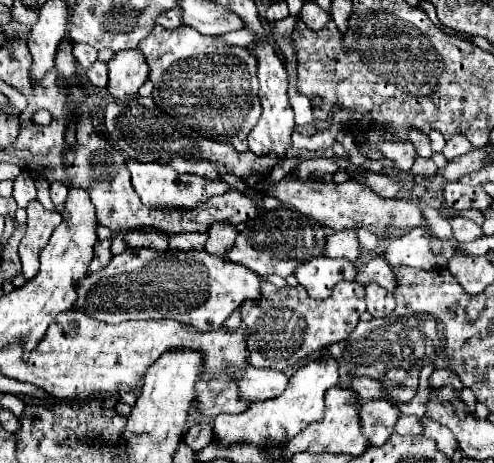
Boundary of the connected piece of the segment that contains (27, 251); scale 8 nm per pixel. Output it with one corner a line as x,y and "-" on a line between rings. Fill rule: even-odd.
37,199
27,205
27,233
19,243
19,257
23,263
23,275
33,279
39,269
39,249
47,245
55,227
63,221
61,213
45,209

